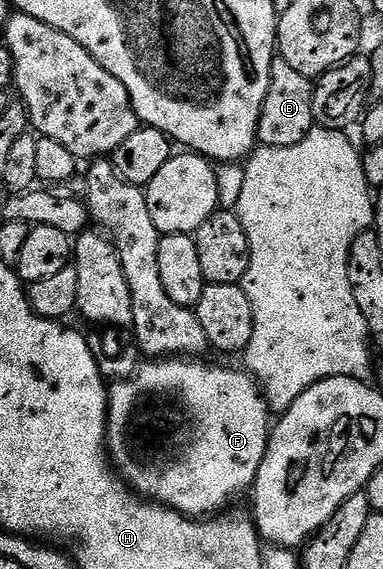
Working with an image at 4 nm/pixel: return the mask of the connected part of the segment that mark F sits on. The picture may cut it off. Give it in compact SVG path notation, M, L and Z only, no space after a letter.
M175 356L139 365L129 378L109 387L110 407L106 413L108 457L126 485L143 499L161 502L195 520L225 511L229 502L253 487L272 429L270 405L245 369L229 370L202 361L206 360Z

